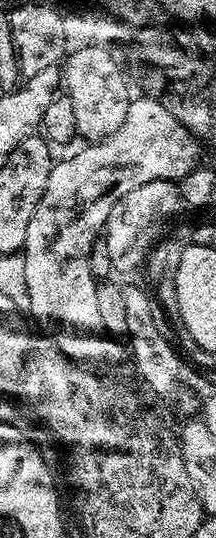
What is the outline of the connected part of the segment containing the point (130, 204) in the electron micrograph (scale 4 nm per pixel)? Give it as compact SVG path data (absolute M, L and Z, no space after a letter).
M153 180L141 184L113 205L103 229L115 274L130 275L145 264L157 240L160 222L170 218L181 206L178 184L170 180Z

